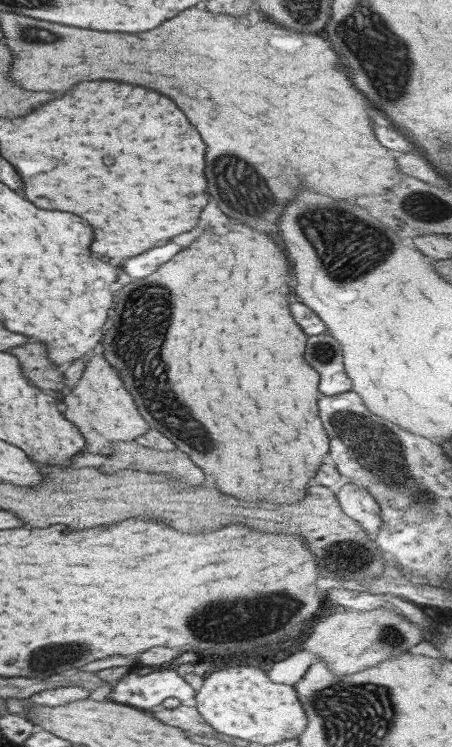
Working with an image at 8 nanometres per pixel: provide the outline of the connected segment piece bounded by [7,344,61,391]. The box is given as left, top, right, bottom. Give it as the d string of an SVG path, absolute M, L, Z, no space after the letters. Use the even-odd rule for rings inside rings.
M23 344L21 348L15 346L7 352L21 362L21 372L33 386L51 391L61 384L61 376L45 358L45 348L41 344Z

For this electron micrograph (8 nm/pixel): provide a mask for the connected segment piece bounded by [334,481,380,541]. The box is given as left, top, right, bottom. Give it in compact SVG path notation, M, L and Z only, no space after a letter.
M342 481L334 489L341 510L349 518L362 521L362 525L368 528L368 538L373 541L380 527L380 508L374 498L347 481Z

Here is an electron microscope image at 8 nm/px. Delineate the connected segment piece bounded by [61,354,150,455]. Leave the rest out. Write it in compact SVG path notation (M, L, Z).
M101 354L93 356L85 364L76 382L73 384L75 388L64 395L61 402L65 402L66 406L62 415L81 433L85 443L78 455L108 455L115 441L133 441L150 428L136 409L132 396L117 376L117 371Z

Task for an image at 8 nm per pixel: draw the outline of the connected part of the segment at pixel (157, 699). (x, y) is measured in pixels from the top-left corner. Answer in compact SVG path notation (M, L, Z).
M159 669L143 675L127 672L111 686L108 700L139 710L161 706L162 700L171 697L180 701L194 698L196 692L173 669Z

